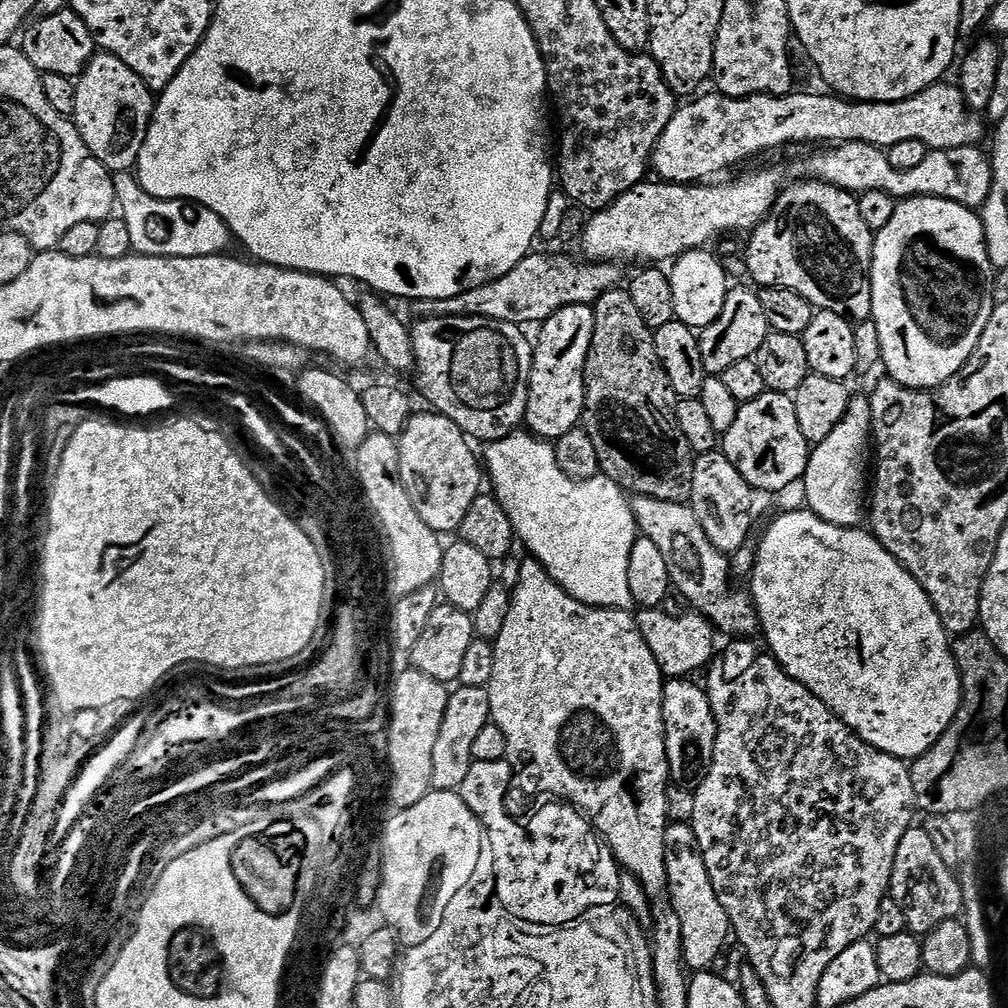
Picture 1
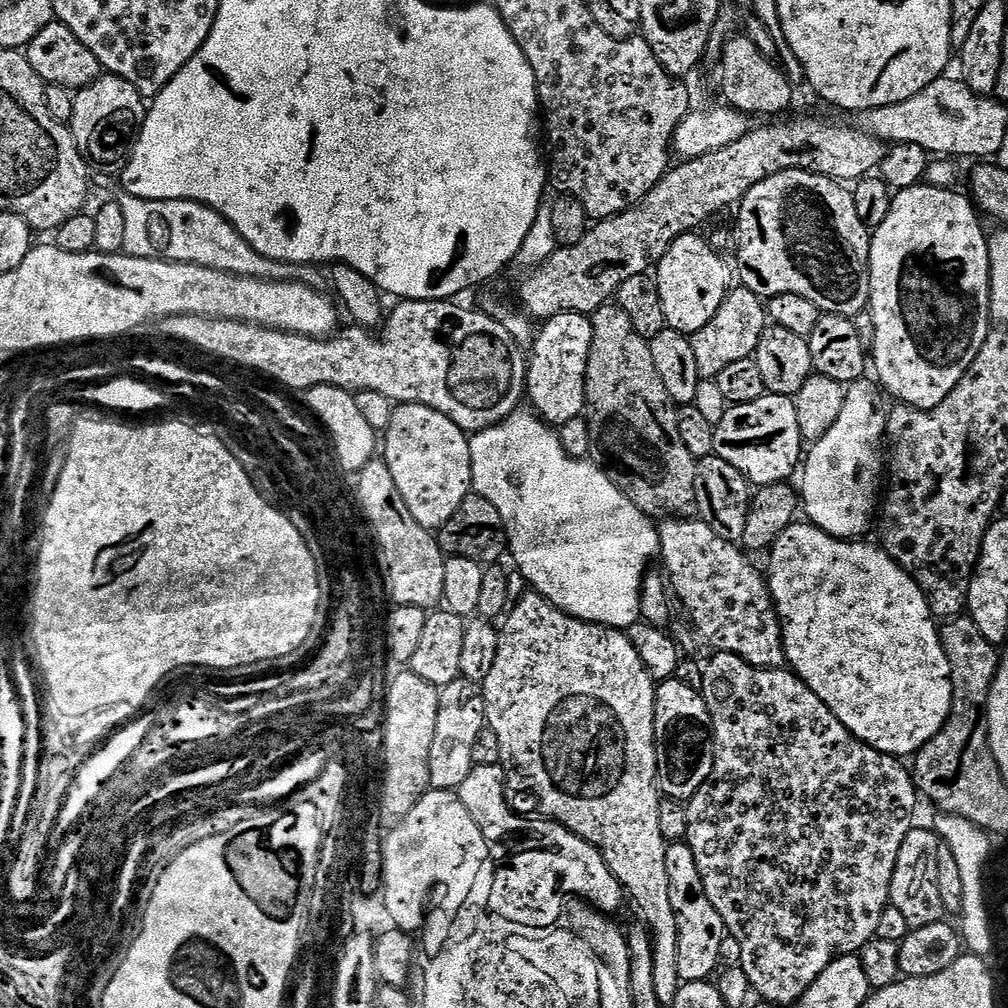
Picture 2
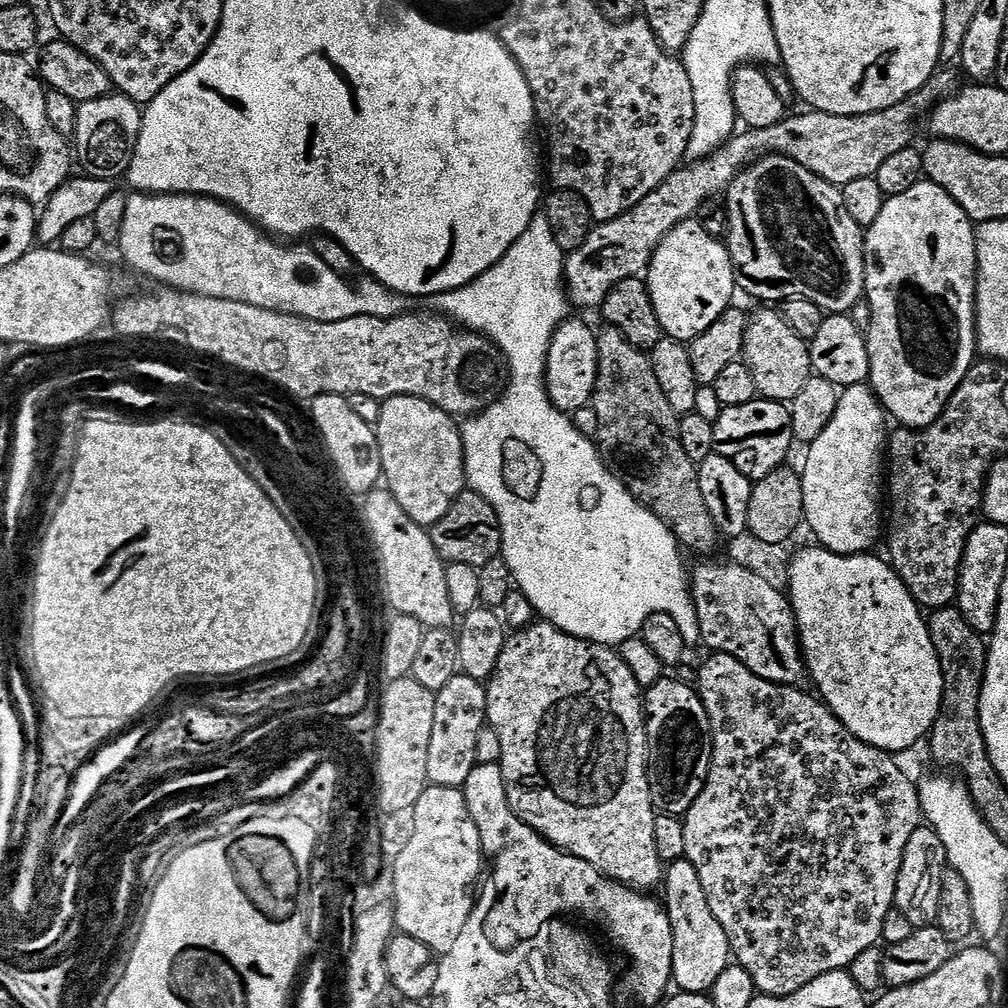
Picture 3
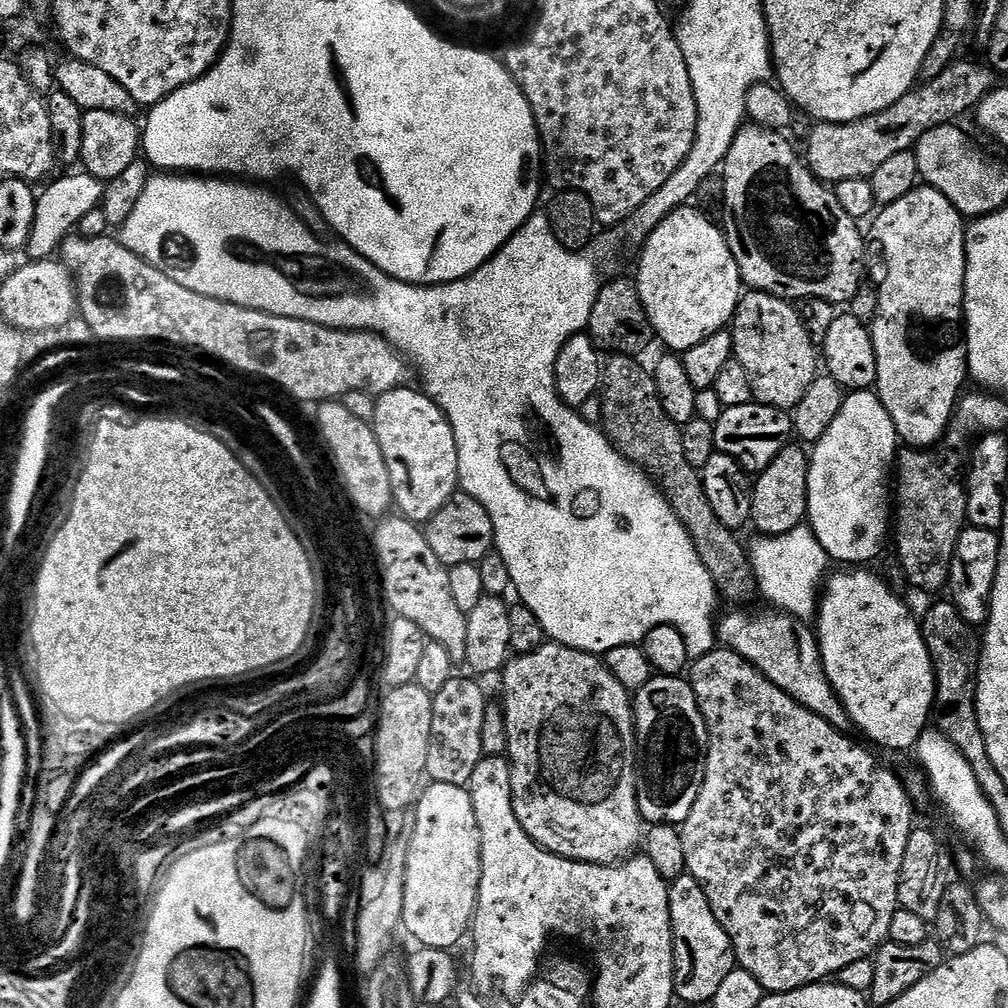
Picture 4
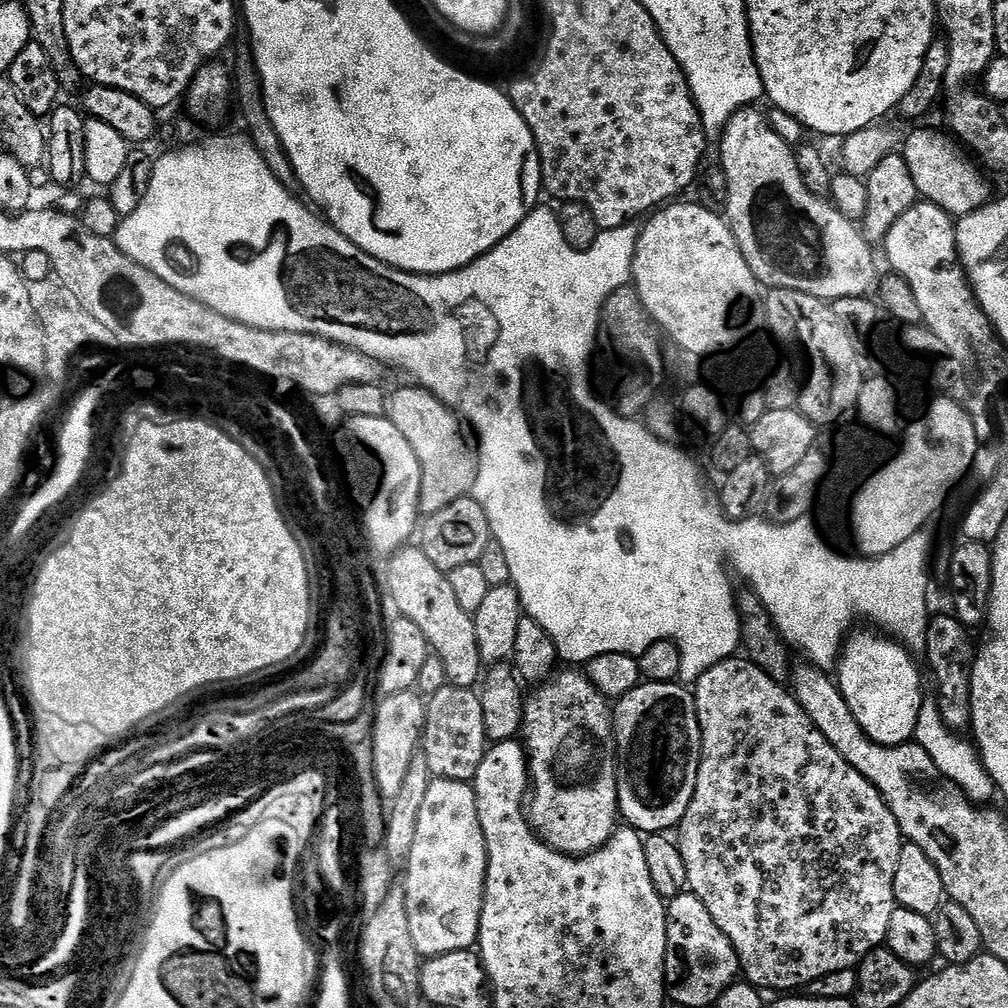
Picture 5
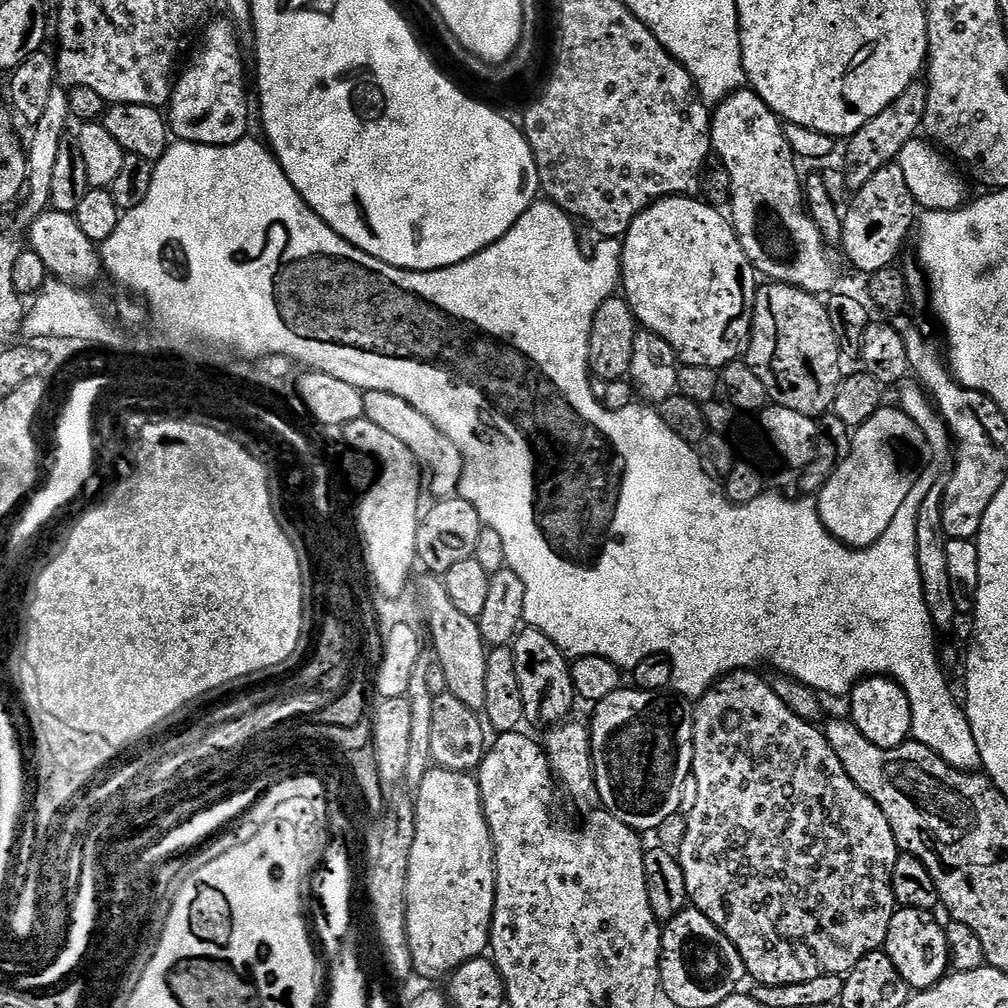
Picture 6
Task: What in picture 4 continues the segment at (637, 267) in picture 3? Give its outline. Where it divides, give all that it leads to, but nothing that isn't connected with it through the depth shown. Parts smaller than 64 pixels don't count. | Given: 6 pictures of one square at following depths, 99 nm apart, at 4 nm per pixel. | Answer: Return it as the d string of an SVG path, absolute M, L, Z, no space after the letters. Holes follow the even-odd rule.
M957 58L938 78L933 80L924 80L919 86L906 93L894 106L886 110L878 110L878 114L870 114L861 120L846 122L845 124L822 124L817 123L816 129L808 136L808 156L806 152L806 163L810 171L820 180L835 186L844 182L846 179L864 179L871 178L874 170L882 166L882 162L888 161L893 154L906 152L915 149L918 138L926 134L926 130L934 130L934 126L942 126L959 121L959 116L963 112L971 113L976 105L986 98L993 88L997 87L998 76L987 63L979 64L976 60L964 60Z

